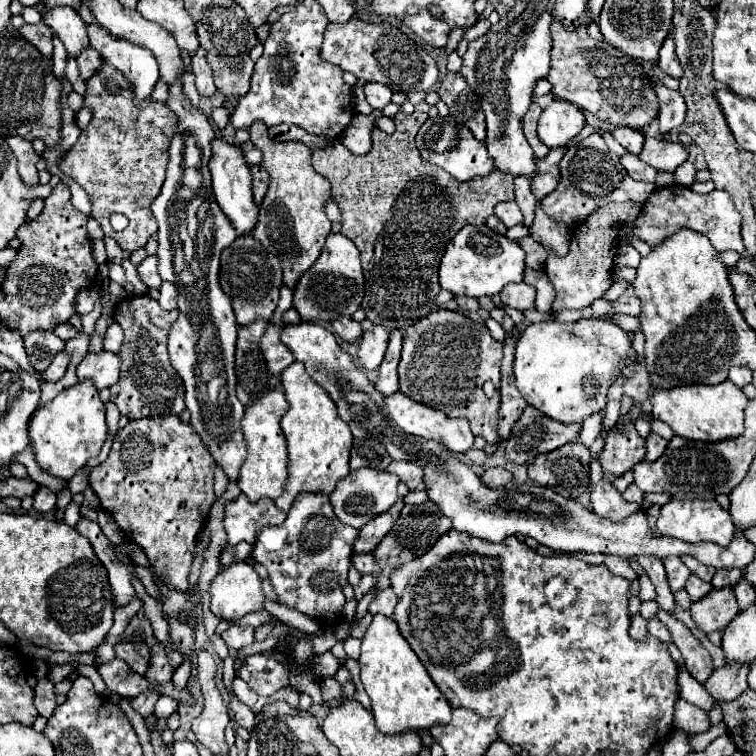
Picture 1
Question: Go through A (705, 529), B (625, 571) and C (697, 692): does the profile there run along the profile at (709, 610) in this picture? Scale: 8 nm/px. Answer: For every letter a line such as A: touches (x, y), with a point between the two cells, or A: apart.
A: apart
B: apart
C: apart

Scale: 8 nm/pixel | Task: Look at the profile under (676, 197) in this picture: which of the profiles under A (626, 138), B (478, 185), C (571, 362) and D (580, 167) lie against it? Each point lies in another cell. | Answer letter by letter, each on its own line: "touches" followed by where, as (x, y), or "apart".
A: apart
B: apart
C: apart
D: touches (649, 196)

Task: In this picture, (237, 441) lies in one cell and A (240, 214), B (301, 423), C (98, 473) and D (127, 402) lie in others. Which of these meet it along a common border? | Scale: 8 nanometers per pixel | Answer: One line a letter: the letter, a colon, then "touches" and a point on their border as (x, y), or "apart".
A: touches (212, 189)
B: apart
C: touches (203, 443)
D: touches (171, 362)

